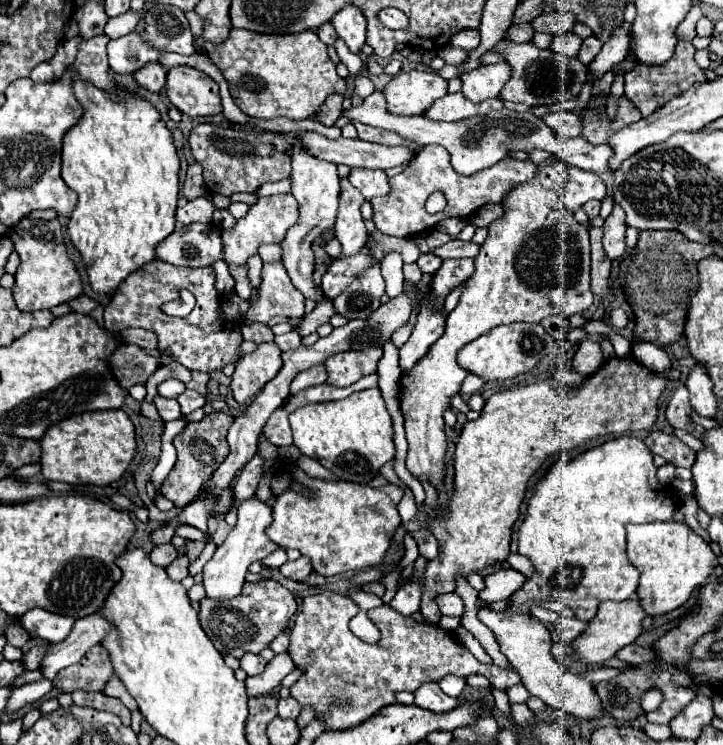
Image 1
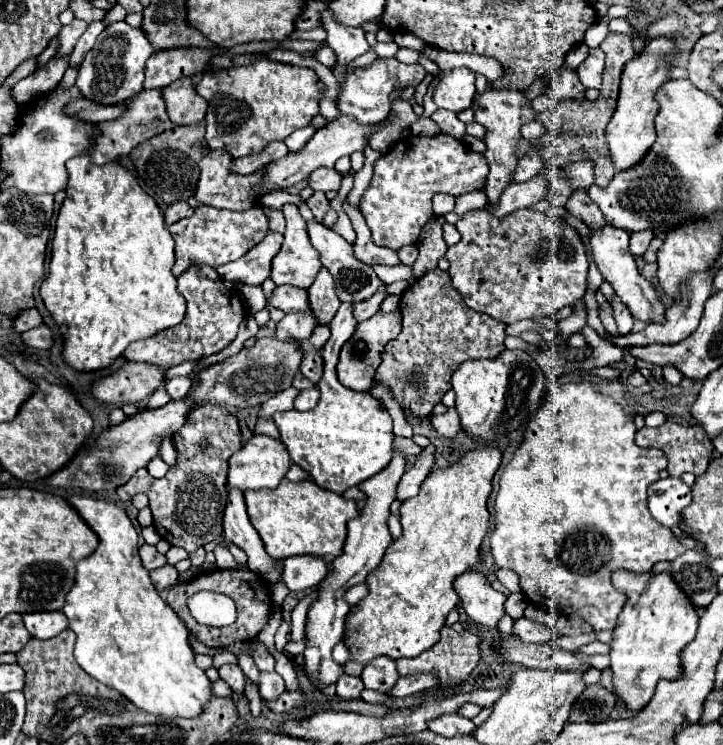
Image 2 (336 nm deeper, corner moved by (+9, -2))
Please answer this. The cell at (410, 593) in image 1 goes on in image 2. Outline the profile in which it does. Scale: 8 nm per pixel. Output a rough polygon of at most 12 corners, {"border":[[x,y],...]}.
{"border":[[371,659],[361,679],[367,689],[387,693],[399,679],[395,659]]}

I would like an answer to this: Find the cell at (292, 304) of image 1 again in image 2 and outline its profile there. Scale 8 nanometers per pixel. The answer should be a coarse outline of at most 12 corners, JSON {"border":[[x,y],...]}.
{"border":[[277,231],[241,259],[217,267],[221,279],[261,285],[283,235]]}

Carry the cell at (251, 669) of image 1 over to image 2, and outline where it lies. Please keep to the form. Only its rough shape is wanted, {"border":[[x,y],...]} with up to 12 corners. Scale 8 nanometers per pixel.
{"border":[[239,665],[219,667],[219,677],[237,693],[245,693],[245,675]]}

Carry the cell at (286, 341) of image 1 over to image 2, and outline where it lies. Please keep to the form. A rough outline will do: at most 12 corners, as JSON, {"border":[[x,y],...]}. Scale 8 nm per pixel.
{"border":[[289,313],[277,339],[303,343],[315,329],[311,315]]}

